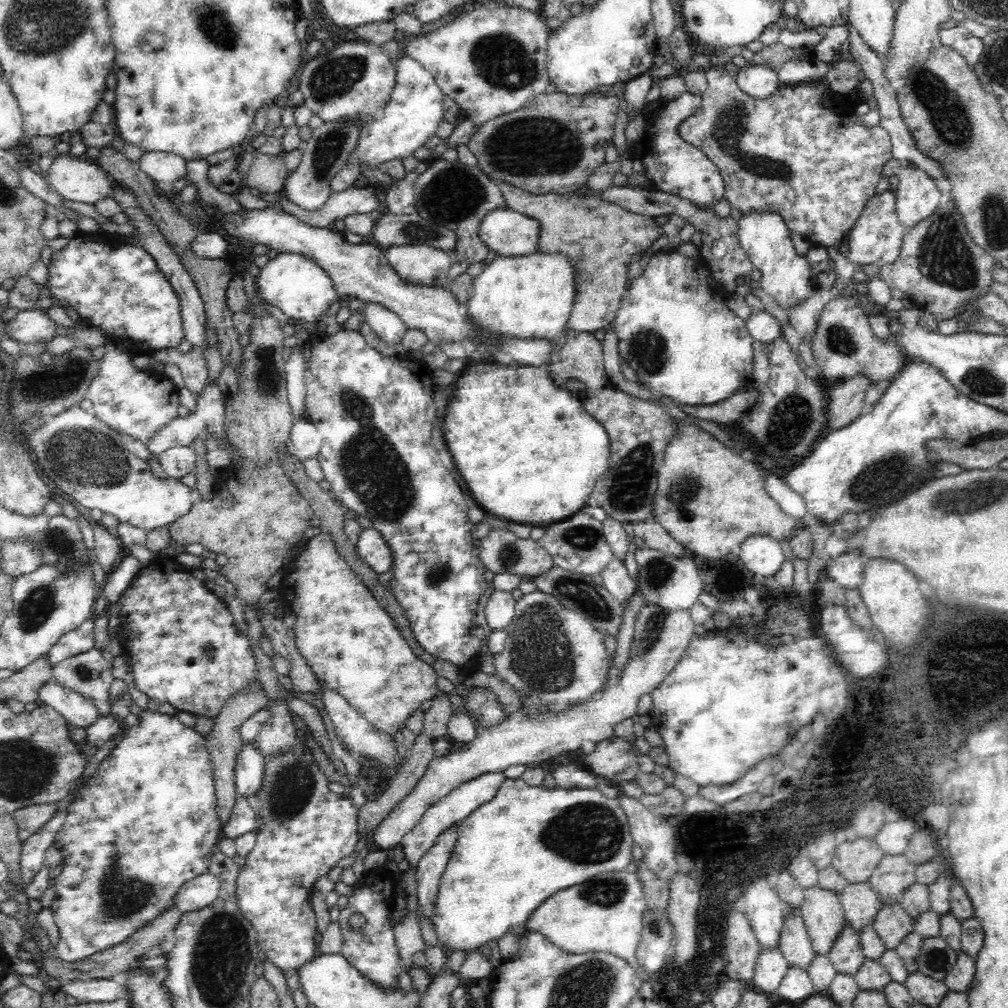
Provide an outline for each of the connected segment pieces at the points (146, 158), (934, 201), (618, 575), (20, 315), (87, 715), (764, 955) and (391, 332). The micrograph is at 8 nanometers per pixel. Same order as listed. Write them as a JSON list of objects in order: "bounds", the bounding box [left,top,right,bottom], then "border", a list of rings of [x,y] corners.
[{"bounds":[138,151,187,185],"border":[[[144,151],[138,166],[158,184],[166,185],[186,178],[187,160],[172,152]]]},{"bounds":[896,166,941,232],"border":[[[901,166],[897,176],[896,213],[906,232],[936,210],[941,194],[932,176],[920,167]]]},{"bounds":[601,559,637,604],"border":[[[612,559],[602,570],[601,576],[603,585],[614,598],[623,604],[632,598],[637,582],[630,577],[625,561]]]},{"bounds":[8,311,57,344],"border":[[[18,311],[14,319],[8,322],[8,337],[19,344],[42,344],[54,341],[57,325],[50,320],[45,311]]]},{"bounds":[38,677,101,729],"border":[[[52,677],[38,690],[38,697],[54,706],[64,715],[68,724],[74,727],[86,729],[101,715],[94,701],[63,688]]]},{"bounds":[752,946,789,993],"border":[[[778,946],[770,950],[761,948],[760,956],[754,966],[752,987],[760,993],[776,992],[788,968],[789,963]]]},{"bounds":[348,297,406,343],"border":[[[352,297],[348,299],[350,314],[362,311],[365,314],[366,321],[373,333],[386,343],[400,343],[404,334],[406,334],[406,324],[382,304],[376,302],[365,302],[364,300]]]}]

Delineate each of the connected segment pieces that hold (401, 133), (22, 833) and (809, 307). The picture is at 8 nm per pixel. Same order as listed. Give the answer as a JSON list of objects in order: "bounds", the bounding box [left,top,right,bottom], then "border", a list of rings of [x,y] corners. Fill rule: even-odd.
[{"bounds":[330,56,445,194],"border":[[[398,56],[395,66],[395,85],[389,99],[382,108],[381,115],[367,124],[366,133],[357,140],[357,147],[348,156],[346,164],[330,179],[331,194],[354,187],[362,170],[376,168],[378,164],[388,160],[413,156],[414,151],[423,146],[429,136],[436,135],[438,124],[444,119],[442,98],[445,94],[435,84],[434,77],[409,56]]]},{"bounds":[11,804,57,843],"border":[[[34,804],[12,812],[11,816],[16,821],[18,834],[22,843],[44,824],[48,823],[57,812],[57,804]]]},{"bounds":[788,291,832,340],"border":[[[819,291],[808,298],[806,302],[800,302],[796,308],[788,312],[791,326],[804,340],[812,340],[816,335],[818,320],[828,301],[832,301],[832,296],[827,291]]]}]

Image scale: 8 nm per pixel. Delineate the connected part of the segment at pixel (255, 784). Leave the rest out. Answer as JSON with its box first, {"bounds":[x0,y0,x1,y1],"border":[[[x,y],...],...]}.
{"bounds":[235,740,266,798],"border":[[[245,740],[239,750],[235,766],[235,786],[238,796],[249,798],[262,788],[266,758],[257,748],[255,740]]]}

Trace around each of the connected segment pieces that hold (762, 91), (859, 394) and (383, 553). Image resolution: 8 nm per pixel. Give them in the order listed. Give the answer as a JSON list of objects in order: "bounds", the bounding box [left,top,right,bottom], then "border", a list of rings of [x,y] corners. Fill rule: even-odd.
[{"bounds":[730,65,780,98],"border":[[[750,65],[746,68],[730,68],[734,72],[738,88],[754,98],[764,98],[780,87],[778,72],[764,65]]]},{"bounds":[826,374,871,431],"border":[[[856,374],[836,384],[829,393],[826,407],[826,431],[848,426],[857,419],[864,408],[865,393],[871,382],[863,374]]]},{"bounds":[354,527,394,574],"border":[[[374,527],[362,529],[354,544],[358,557],[364,559],[364,563],[368,563],[376,573],[382,574],[393,568],[394,554],[379,530]]]}]

